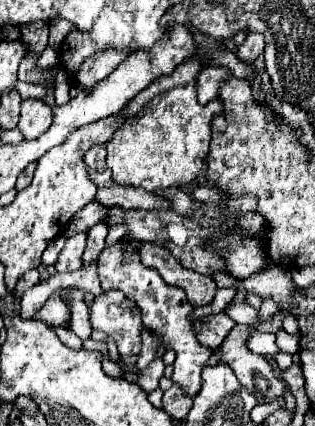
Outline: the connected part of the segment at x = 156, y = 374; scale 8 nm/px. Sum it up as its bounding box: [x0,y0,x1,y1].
[136,358,164,392]

